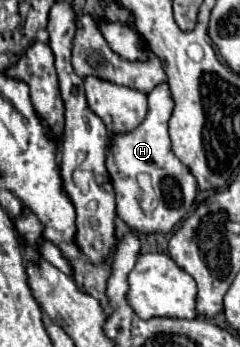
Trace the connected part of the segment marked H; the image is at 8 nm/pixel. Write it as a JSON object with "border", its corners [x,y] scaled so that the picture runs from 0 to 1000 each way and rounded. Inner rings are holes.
{"border":[[[696,239],[654,245],[621,274],[621,314],[604,349],[554,372],[546,383],[513,383],[479,395],[479,418],[446,441],[446,487],[463,499],[463,522],[488,568],[488,614],[504,637],[521,637],[563,671],[704,671],[721,654],[788,614],[821,533],[813,510],[779,493],[779,481],[713,441],[713,406],[696,383],[696,354],[721,326],[721,280]],[[613,499],[638,522],[638,550],[654,562],[638,597],[596,597],[596,545],[571,527],[571,504]]]}

